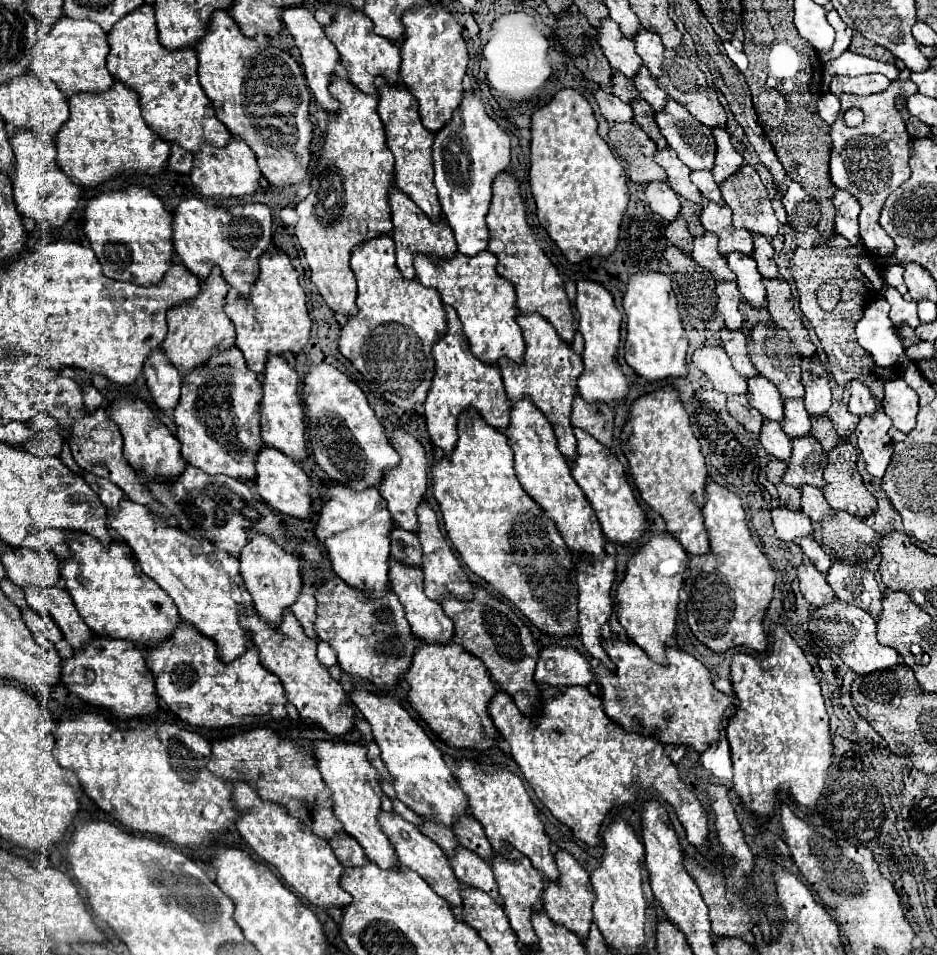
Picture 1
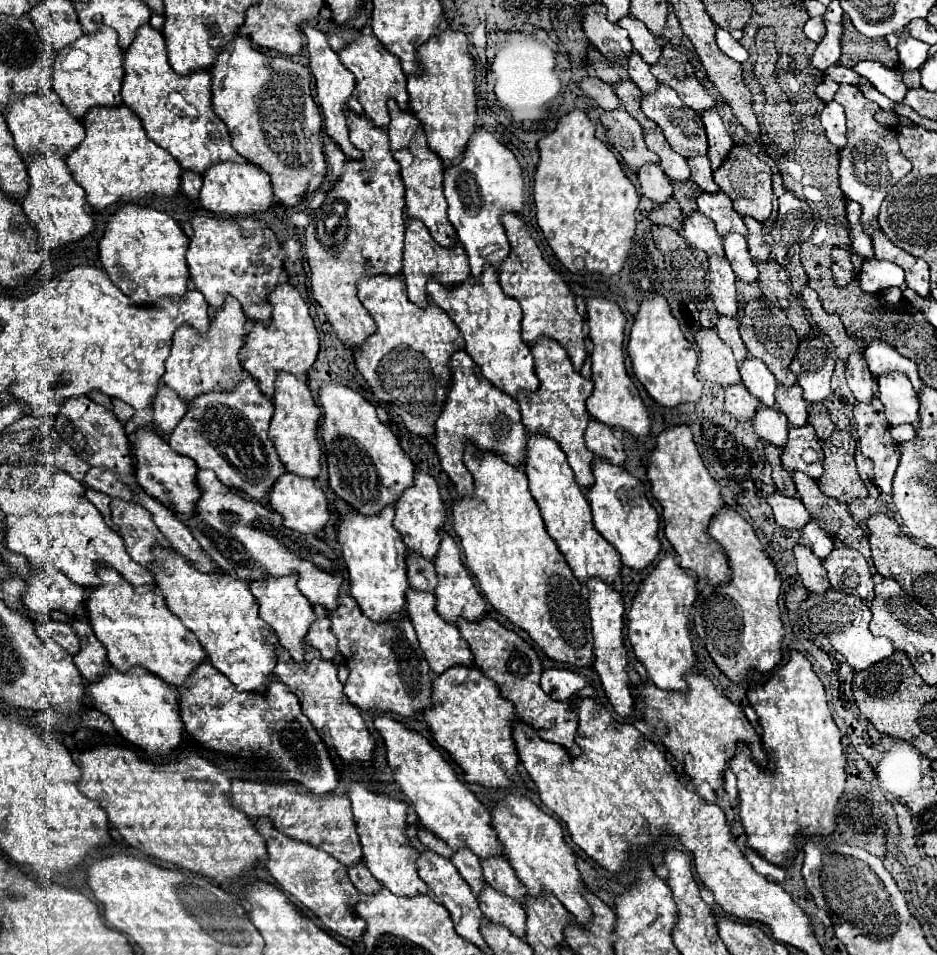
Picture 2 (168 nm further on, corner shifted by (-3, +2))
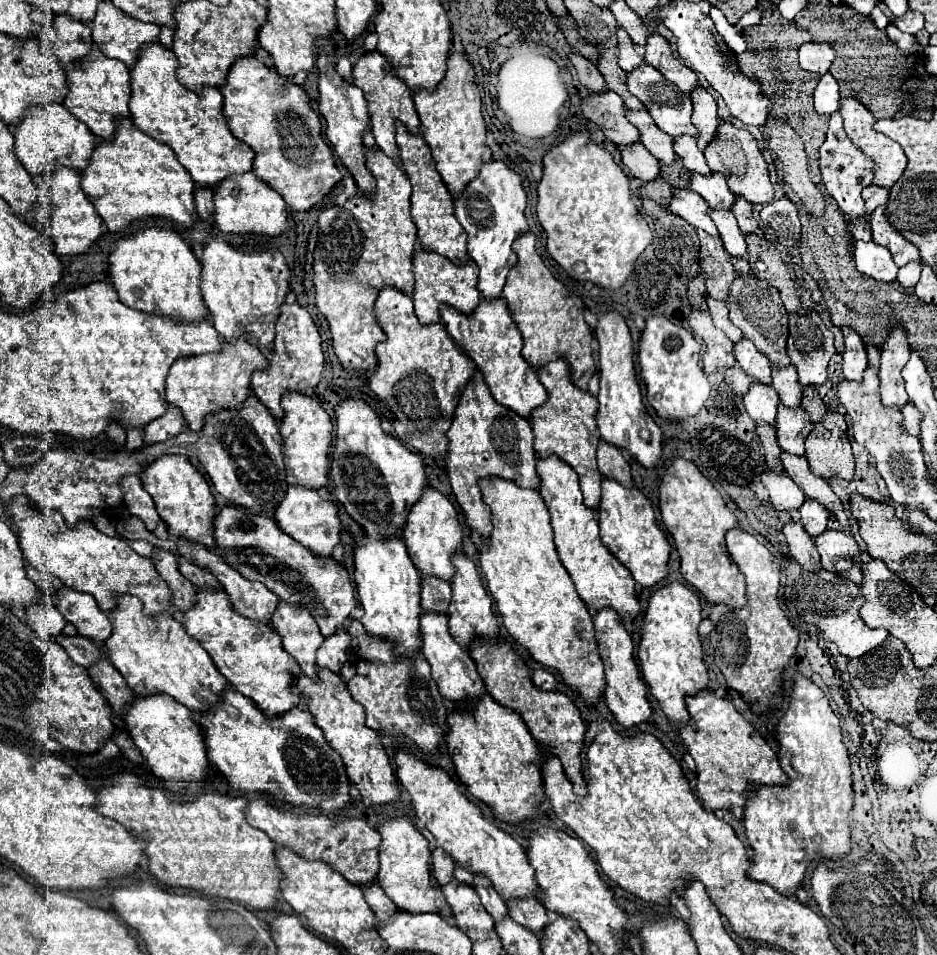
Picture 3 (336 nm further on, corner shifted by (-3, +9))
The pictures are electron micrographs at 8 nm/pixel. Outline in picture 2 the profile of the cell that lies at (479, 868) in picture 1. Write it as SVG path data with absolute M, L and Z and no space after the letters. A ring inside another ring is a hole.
M484 884L482 890L478 892L478 902L480 902L480 910L490 922L504 924L506 928L510 928L510 932L524 938L526 916L524 916L524 908L516 904L516 900L504 896L504 892L496 888L490 888L490 884Z

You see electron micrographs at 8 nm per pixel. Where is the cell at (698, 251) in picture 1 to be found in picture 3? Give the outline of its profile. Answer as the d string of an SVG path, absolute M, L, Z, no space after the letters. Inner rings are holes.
M674 189L668 211L680 215L690 225L694 225L698 229L704 229L706 233L712 233L712 237L718 237L718 229L710 221L706 201L698 193L694 193L692 189Z

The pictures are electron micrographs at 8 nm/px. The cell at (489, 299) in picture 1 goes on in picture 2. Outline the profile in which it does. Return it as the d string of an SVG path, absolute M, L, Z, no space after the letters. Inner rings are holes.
M484 268L480 278L470 276L458 286L440 284L436 278L428 278L428 296L436 302L460 328L466 340L466 352L480 366L482 374L500 390L516 396L518 390L536 390L538 378L534 374L534 358L528 344L522 340L520 320L522 310L516 298L508 298L498 284L496 268ZM476 284L476 288L474 288Z

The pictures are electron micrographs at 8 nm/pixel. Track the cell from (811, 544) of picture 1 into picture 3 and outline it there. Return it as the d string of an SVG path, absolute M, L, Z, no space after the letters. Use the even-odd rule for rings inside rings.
M806 499L804 505L798 509L802 515L802 525L804 529L812 535L818 537L820 533L826 531L826 523L828 523L828 511L814 499Z

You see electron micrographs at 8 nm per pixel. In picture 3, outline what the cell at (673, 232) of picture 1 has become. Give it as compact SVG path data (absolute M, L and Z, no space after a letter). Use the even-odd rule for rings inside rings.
M658 177L658 181L644 183L638 191L640 191L640 197L650 197L652 201L656 201L662 207L668 207L670 197L672 197L672 187L662 177Z

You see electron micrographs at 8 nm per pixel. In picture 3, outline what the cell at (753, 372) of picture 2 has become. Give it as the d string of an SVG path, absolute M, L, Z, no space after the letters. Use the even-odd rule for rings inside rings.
M742 337L736 345L734 345L734 357L738 361L738 365L752 375L756 381L770 385L772 377L770 377L770 361L764 353L760 353L754 343L746 337Z

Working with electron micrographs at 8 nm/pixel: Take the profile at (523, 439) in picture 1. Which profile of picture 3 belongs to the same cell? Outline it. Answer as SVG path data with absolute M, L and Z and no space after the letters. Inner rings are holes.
M558 457L538 459L538 473L542 479L540 495L550 511L550 521L554 529L554 543L560 555L562 565L570 573L580 599L598 613L600 609L614 609L618 619L624 623L626 619L634 619L640 613L640 603L636 597L636 583L624 565L604 547L600 541L600 531L596 525L596 511L588 509L582 501L582 491L578 485L578 477L574 469Z

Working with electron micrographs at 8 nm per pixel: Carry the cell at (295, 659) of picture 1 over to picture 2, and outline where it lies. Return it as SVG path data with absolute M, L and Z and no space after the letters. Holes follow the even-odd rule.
M324 614L322 618L312 622L312 628L310 628L306 640L312 646L308 642L304 642L304 648L306 648L304 656L306 658L304 658L302 664L296 664L296 660L292 660L288 650L284 650L280 644L276 644L278 664L274 668L274 676L280 682L288 684L288 688L298 698L298 702L302 706L302 712L308 716L308 720L318 730L322 740L326 744L332 744L342 760L346 760L348 764L358 764L360 766L362 762L370 760L372 750L374 750L374 738L368 732L368 728L366 728L366 724L364 724L364 720L360 716L360 710L356 706L352 706L352 702L344 696L342 682L336 676L336 666L332 664L332 658L338 656L340 652L336 648L336 636L330 632L330 618L328 618L328 614Z

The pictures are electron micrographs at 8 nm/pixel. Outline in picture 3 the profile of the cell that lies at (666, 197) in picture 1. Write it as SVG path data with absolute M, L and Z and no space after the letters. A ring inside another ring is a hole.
M640 143L626 145L620 149L622 153L622 163L630 169L630 173L640 179L640 181L654 181L660 175L660 165L656 157L652 157Z

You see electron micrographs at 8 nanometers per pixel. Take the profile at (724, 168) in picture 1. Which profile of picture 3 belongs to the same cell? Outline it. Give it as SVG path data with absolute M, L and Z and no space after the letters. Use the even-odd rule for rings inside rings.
M696 87L690 91L690 99L692 99L692 125L698 129L698 147L704 149L716 135L718 129L718 115L716 115L716 99L704 89L704 87Z

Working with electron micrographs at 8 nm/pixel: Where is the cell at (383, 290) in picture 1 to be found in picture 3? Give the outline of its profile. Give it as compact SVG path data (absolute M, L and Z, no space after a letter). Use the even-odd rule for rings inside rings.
M380 289L374 311L388 339L376 347L378 369L368 379L370 389L394 413L394 431L402 443L414 447L420 455L444 459L448 451L446 431L462 389L476 373L476 365L456 347L442 323L420 325L412 299L398 289Z

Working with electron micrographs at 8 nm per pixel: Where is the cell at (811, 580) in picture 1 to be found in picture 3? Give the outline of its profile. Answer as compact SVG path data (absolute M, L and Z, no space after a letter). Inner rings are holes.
M788 521L784 527L782 527L782 533L788 541L788 547L790 547L790 553L792 557L806 569L806 571L818 571L822 569L820 565L820 555L814 547L814 541L812 537L804 531L802 523L800 521Z

